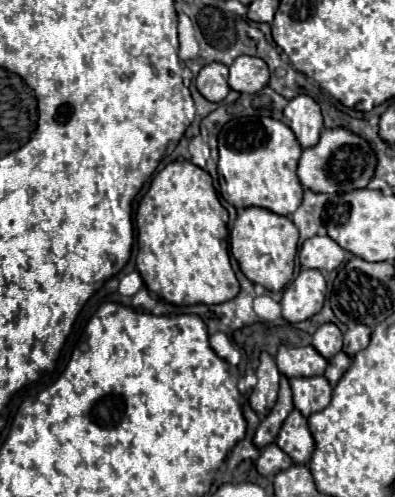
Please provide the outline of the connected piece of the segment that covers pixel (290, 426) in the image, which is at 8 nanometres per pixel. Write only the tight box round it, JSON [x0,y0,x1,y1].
[275,410,315,464]

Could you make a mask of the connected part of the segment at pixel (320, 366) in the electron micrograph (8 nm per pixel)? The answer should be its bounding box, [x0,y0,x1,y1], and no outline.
[277,348,327,378]

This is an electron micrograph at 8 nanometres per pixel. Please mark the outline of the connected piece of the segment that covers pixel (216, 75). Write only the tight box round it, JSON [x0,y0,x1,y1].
[197,62,231,102]

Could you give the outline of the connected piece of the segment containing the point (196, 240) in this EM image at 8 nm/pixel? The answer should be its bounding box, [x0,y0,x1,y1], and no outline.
[137,160,239,306]

